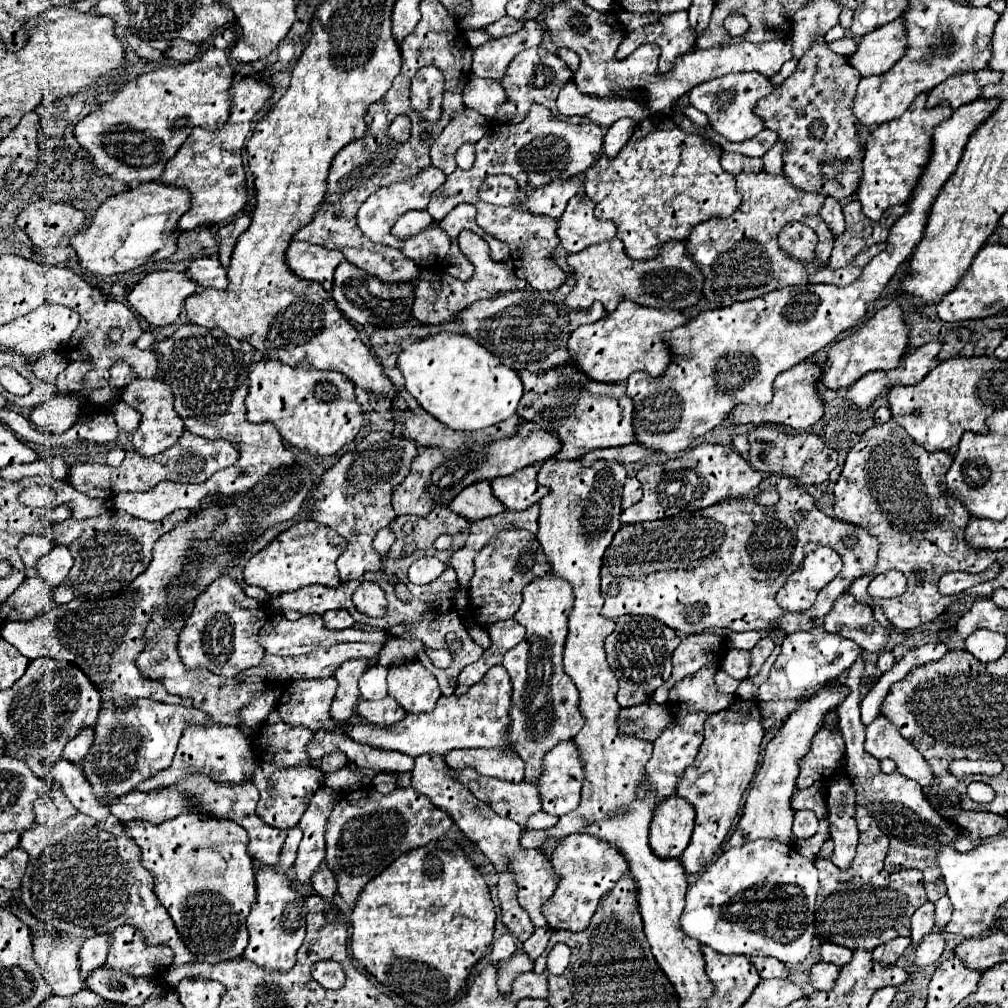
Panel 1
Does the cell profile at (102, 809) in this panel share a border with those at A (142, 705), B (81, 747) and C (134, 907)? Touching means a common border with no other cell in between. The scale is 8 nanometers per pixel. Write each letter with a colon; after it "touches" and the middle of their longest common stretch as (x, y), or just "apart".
A: touches (91, 786)
B: touches (71, 761)
C: touches (93, 818)

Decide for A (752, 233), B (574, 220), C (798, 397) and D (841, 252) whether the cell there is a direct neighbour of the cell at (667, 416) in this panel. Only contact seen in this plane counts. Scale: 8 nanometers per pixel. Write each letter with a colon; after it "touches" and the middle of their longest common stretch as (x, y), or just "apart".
A: touches (763, 294)
B: apart
C: touches (772, 388)
D: touches (895, 222)

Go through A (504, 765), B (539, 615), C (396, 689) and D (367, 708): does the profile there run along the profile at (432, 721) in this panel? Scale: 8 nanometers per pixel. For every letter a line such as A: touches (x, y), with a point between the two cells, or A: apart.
A: touches (479, 748)
B: touches (511, 707)
C: touches (425, 712)
D: touches (386, 726)

